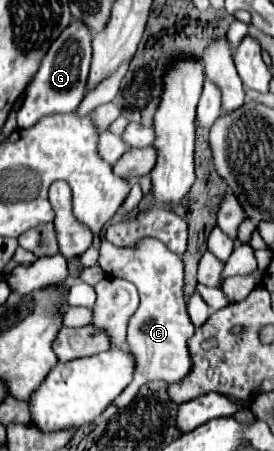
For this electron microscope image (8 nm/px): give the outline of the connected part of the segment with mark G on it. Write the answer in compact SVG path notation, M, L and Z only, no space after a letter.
M72 18L72 22L64 28L60 38L52 42L50 50L40 62L40 68L32 84L26 90L22 108L18 110L18 128L32 128L44 116L68 114L78 108L78 104L86 94L86 80L88 80L90 58L92 58L90 42L92 42L90 28L82 20Z

